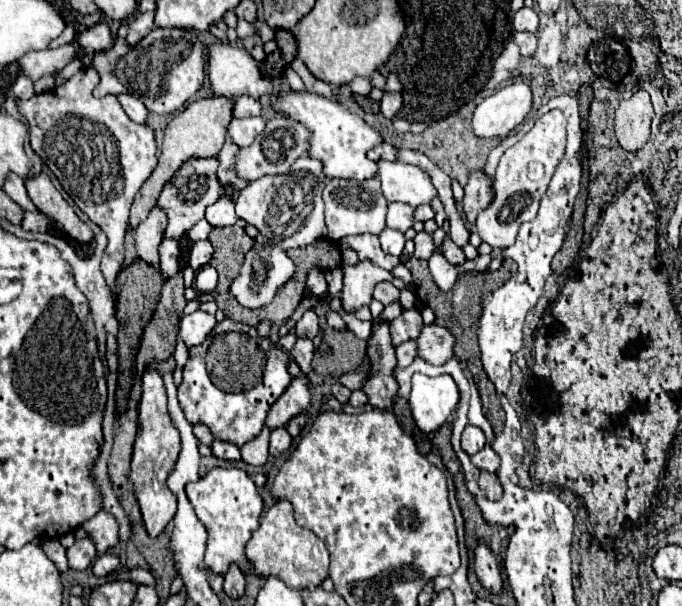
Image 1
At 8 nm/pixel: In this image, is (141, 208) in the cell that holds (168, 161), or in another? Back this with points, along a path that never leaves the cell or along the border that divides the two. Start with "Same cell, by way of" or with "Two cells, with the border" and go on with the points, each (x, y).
Same cell, by way of (155, 184)

